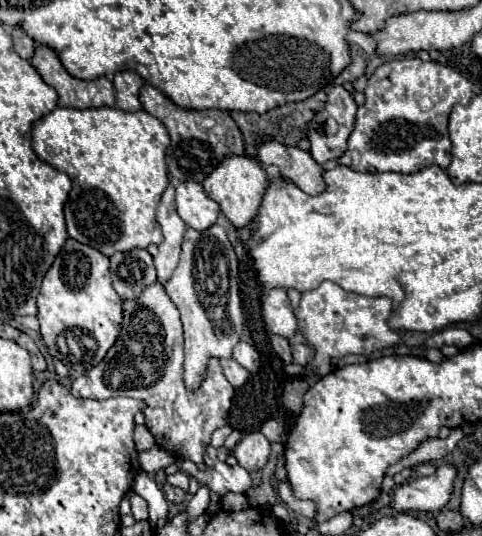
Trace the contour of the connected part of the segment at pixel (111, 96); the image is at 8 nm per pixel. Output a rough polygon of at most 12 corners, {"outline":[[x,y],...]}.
{"outline":[[37,45],[31,65],[69,109],[115,107],[107,77],[71,77],[55,51]]}

